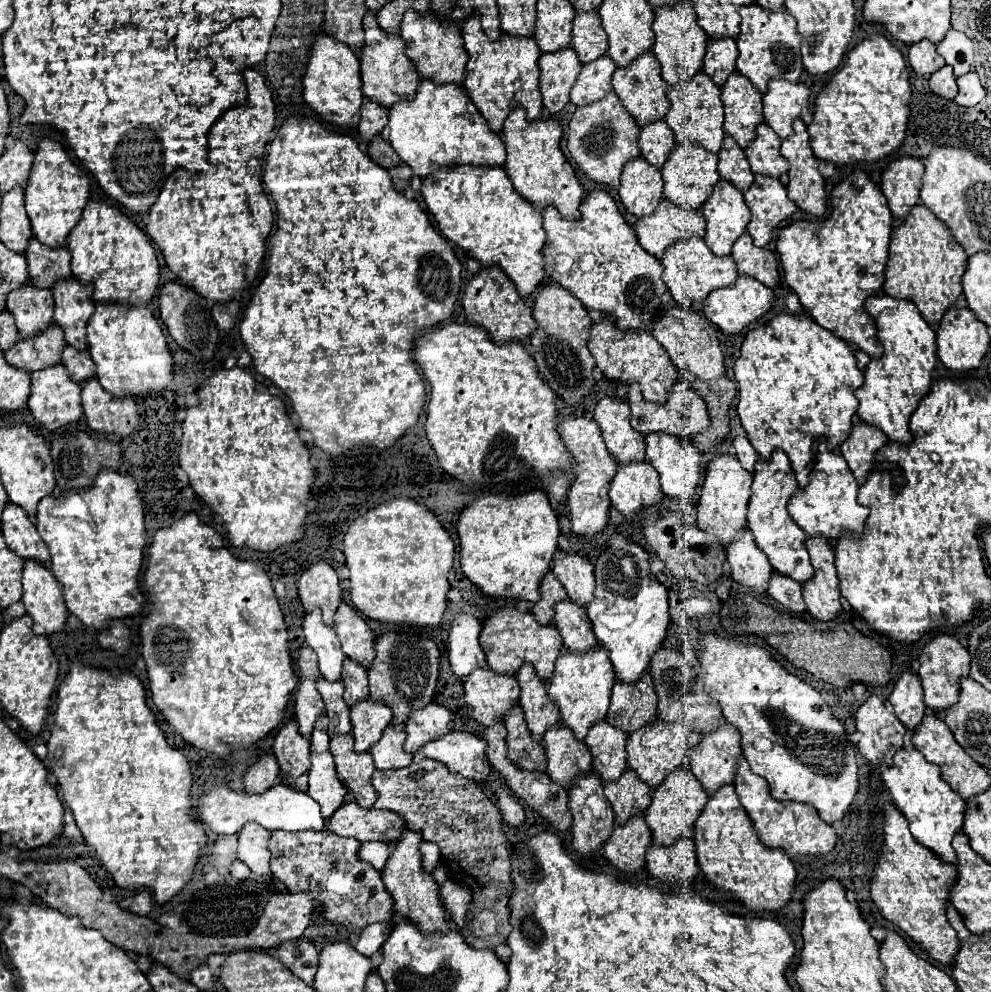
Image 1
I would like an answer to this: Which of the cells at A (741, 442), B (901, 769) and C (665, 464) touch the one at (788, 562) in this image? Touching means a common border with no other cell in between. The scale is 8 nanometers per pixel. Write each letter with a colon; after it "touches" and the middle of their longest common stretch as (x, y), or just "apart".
A: touches (754, 464)
B: apart
C: apart

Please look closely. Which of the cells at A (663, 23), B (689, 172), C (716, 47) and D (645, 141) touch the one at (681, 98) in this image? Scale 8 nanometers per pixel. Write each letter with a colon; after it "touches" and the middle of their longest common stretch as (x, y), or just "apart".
A: touches (684, 80)
B: touches (700, 144)
C: touches (711, 78)
D: touches (671, 130)

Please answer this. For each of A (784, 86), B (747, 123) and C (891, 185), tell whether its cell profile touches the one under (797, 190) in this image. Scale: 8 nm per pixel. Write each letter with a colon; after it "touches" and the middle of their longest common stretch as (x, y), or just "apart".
A: touches (792, 129)
B: apart
C: apart

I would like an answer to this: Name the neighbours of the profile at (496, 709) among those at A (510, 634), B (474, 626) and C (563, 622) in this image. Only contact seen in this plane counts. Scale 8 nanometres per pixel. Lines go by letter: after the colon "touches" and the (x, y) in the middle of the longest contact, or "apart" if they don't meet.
A: touches (500, 672)
B: touches (475, 669)
C: apart

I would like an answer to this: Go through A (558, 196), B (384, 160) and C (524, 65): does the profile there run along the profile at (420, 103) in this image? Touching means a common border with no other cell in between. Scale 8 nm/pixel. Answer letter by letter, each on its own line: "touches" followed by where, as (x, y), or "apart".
A: touches (505, 148)
B: touches (395, 151)
C: touches (479, 110)

